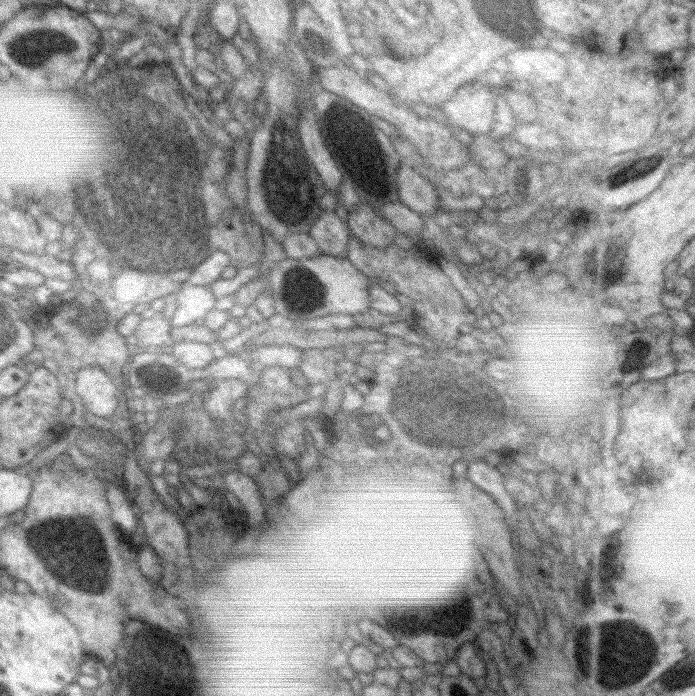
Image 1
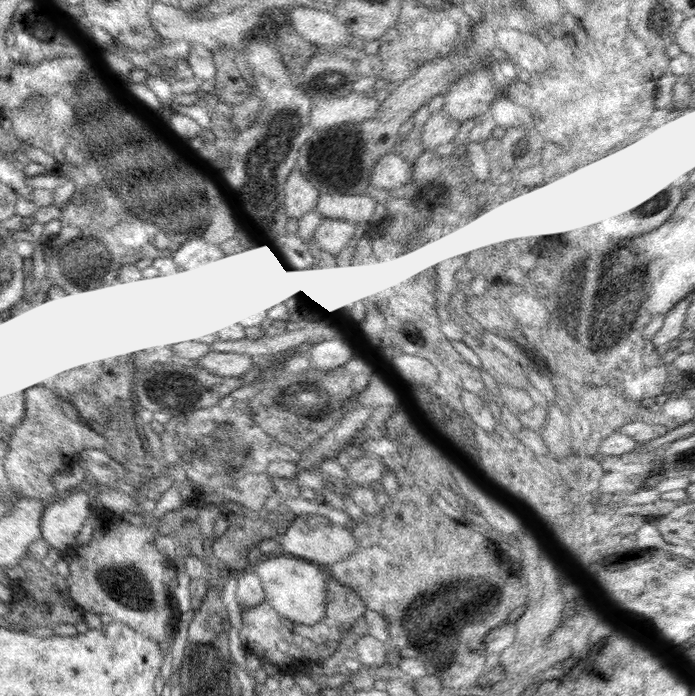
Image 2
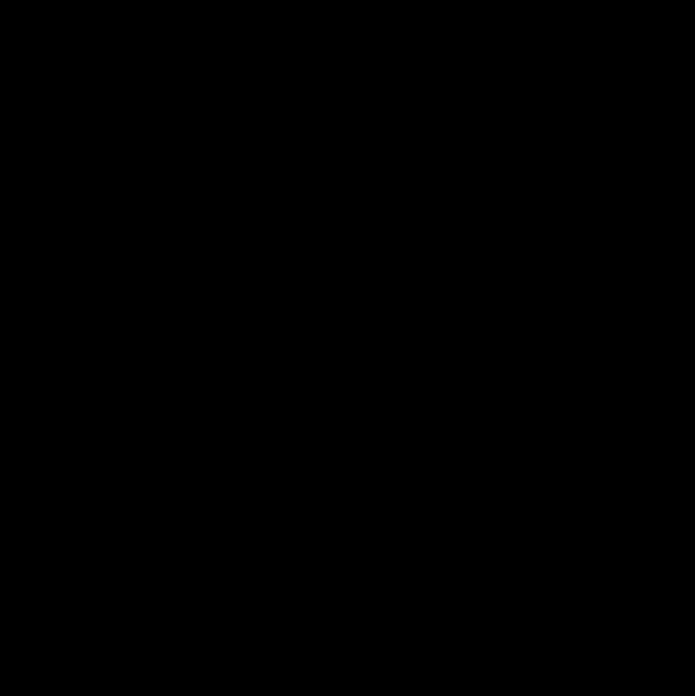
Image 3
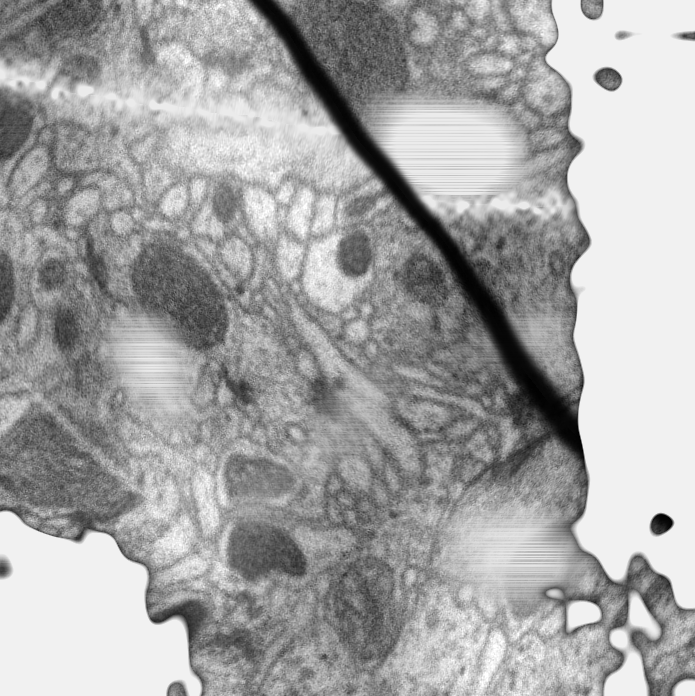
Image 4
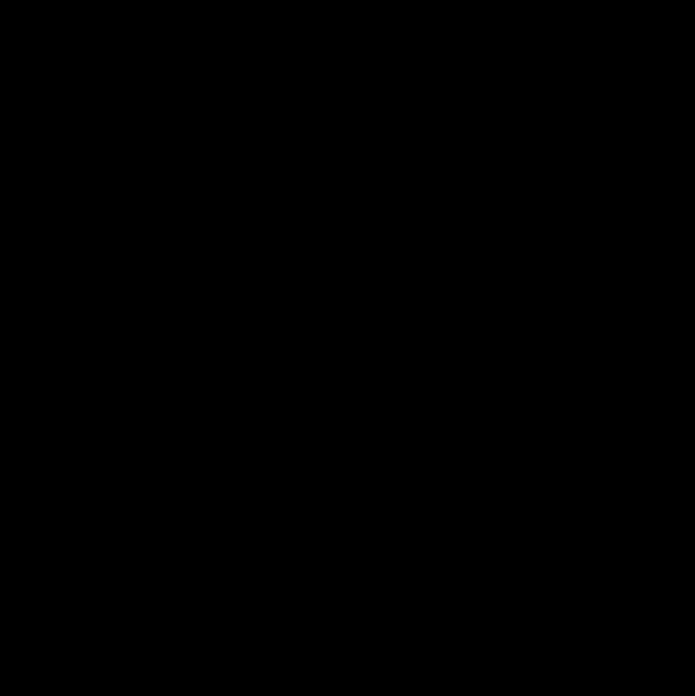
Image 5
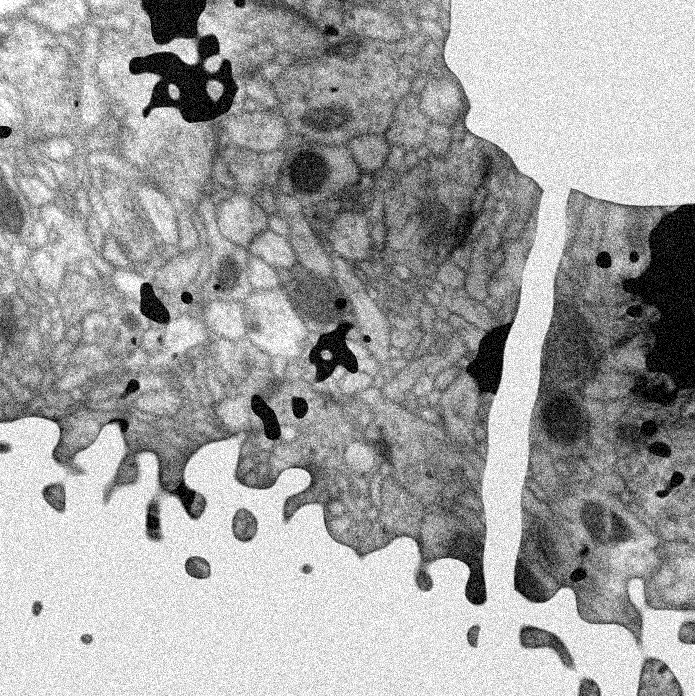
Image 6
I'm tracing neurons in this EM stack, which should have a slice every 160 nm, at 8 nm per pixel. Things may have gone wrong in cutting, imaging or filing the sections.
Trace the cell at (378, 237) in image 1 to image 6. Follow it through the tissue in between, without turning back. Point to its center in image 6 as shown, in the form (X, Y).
(348, 236)

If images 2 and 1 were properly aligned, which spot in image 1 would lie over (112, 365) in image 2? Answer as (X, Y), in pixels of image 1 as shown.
(100, 354)

